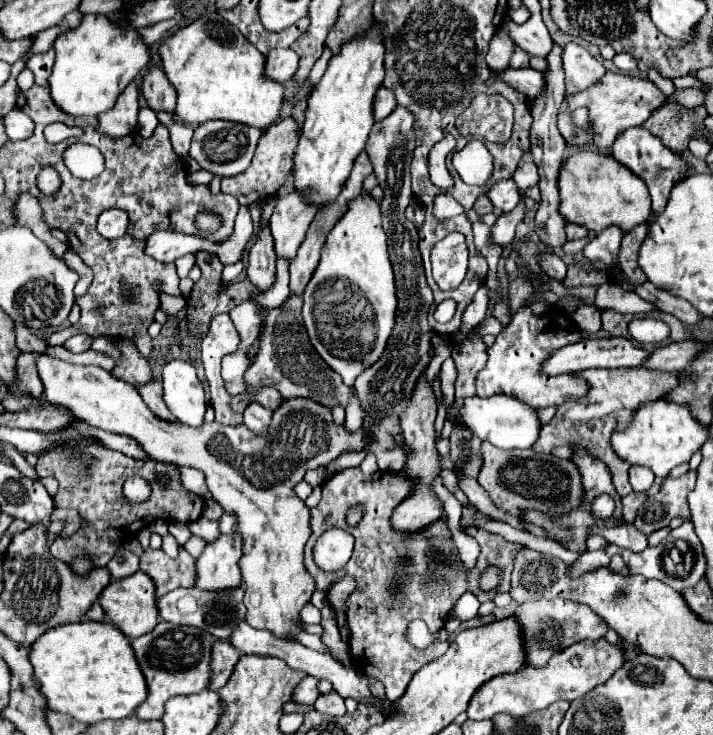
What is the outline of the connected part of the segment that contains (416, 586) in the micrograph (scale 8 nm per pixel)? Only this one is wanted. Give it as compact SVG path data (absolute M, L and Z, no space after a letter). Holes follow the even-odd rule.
M346 469L336 473L334 477L330 477L324 485L322 485L322 501L316 509L312 509L312 535L306 543L306 565L310 569L310 575L316 579L316 587L320 591L326 591L334 581L338 581L342 575L352 575L358 583L356 591L350 595L348 599L348 625L350 625L350 651L352 651L352 661L354 667L370 677L376 677L384 683L386 687L386 697L390 701L398 701L404 693L406 687L410 683L410 679L414 677L414 673L418 669L422 669L424 665L428 665L430 661L434 661L436 657L444 655L448 649L448 643L432 643L426 649L416 649L406 633L408 633L408 625L414 619L422 619L430 633L438 633L444 623L448 621L448 611L454 605L454 601L468 589L474 595L480 595L480 601L490 599L496 591L482 591L478 581L480 575L488 569L488 567L498 567L502 573L510 573L512 571L512 557L522 549L522 545L518 543L510 543L506 539L502 539L496 533L486 533L486 531L478 531L478 529L468 529L468 533L472 537L476 537L480 541L482 553L478 557L476 567L466 573L458 561L458 553L456 547L450 539L450 531L446 527L444 517L438 519L436 523L432 523L424 533L416 533L412 535L400 535L394 533L390 527L390 515L392 509L410 493L410 483L406 477L394 475L394 473L376 473L376 475L362 475L360 469ZM354 503L364 503L366 507L366 515L362 519L362 523L352 529L346 525L344 517L346 517L346 509ZM332 529L344 529L350 535L354 535L356 539L356 547L354 547L354 555L348 561L348 565L340 571L332 571L326 573L322 571L316 563L314 563L314 543L316 539ZM482 537L490 537L490 541L482 541ZM400 559L410 559L410 567L408 577L404 581L404 591L402 591L402 601L398 605L394 605L396 609L392 609L388 603L388 595L386 595L386 585L392 581L394 571L396 571L396 563Z

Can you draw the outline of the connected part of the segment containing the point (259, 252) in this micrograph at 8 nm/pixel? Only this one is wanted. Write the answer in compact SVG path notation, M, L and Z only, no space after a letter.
M268 225L258 233L258 241L252 243L248 251L248 279L260 293L266 293L276 281L276 253L274 253L274 239L270 235Z

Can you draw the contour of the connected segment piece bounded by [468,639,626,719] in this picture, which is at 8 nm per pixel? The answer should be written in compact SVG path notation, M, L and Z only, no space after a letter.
M606 639L578 641L576 645L570 645L564 651L552 655L548 665L544 667L526 665L516 673L486 681L486 685L482 685L476 691L468 705L468 719L492 719L498 713L520 717L540 711L558 699L574 701L576 697L584 697L596 685L608 681L614 675L614 671L620 669L624 659L624 649L608 643Z

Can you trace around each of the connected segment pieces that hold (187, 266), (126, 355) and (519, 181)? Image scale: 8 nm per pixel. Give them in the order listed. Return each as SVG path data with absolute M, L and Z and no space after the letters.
M184 255L184 257L176 259L176 269L178 269L178 277L180 279L188 277L188 273L190 273L192 267L194 267L194 255Z
M118 341L116 347L118 351L122 351L118 365L112 369L112 373L118 379L124 379L126 383L136 383L136 385L142 385L144 381L152 379L148 359L144 359L144 355L140 355L140 351L130 341Z
M530 151L524 153L524 161L520 161L520 165L518 165L518 169L516 169L512 179L516 181L516 185L520 189L520 195L524 195L524 189L528 189L528 187L538 183L538 171L536 171L536 165L532 161Z

